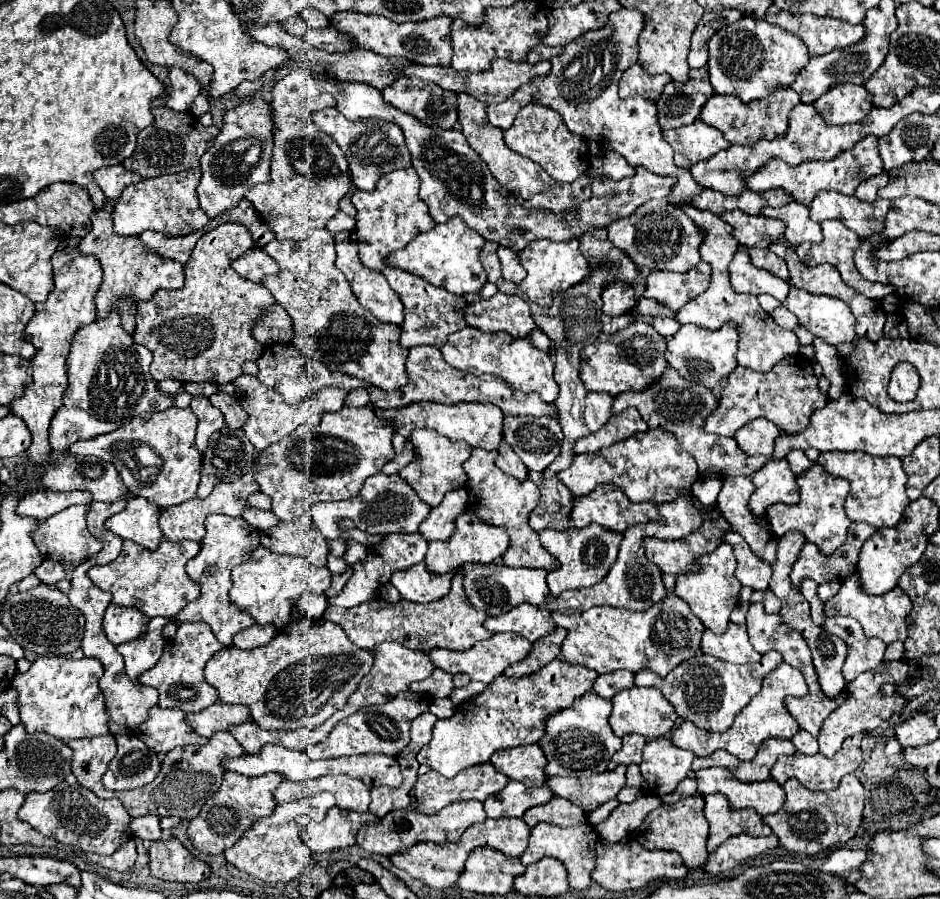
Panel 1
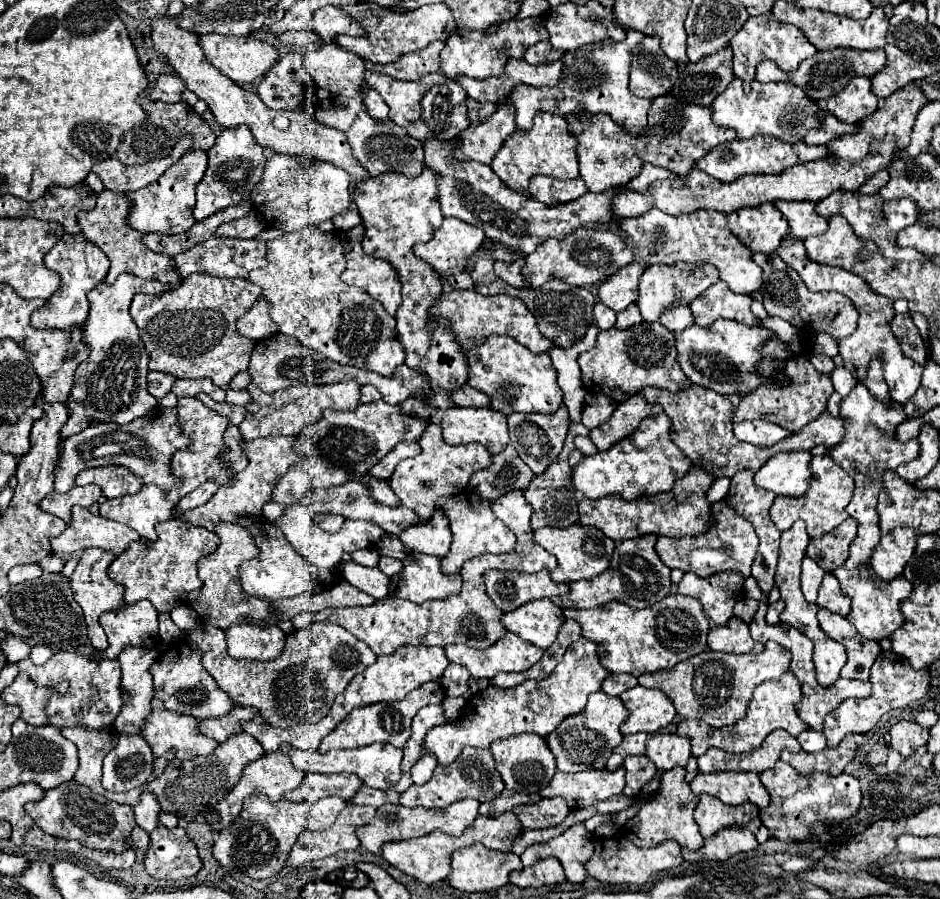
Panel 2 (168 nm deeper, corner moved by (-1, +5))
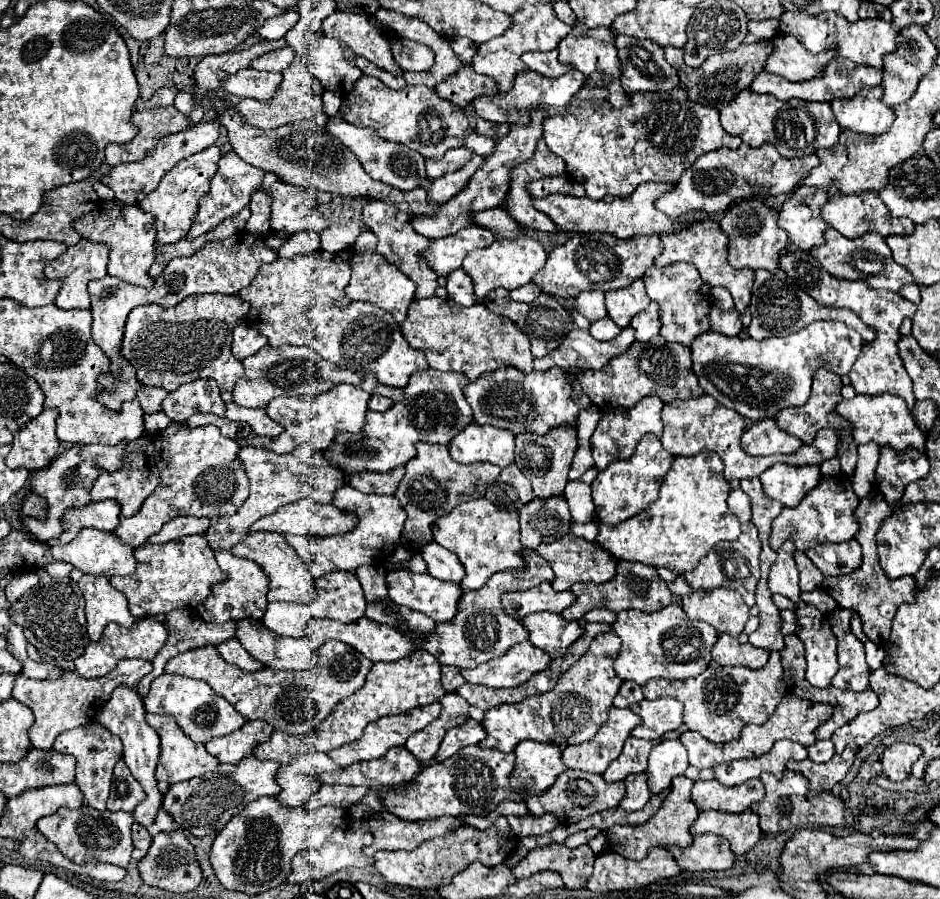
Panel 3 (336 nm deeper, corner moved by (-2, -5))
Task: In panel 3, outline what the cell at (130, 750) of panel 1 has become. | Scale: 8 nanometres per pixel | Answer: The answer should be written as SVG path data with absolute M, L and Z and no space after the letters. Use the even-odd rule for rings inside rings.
M121 759L115 767L113 783L111 783L111 795L107 801L109 811L127 811L133 813L133 809L145 799L145 791L141 791L141 785L133 779L129 767Z

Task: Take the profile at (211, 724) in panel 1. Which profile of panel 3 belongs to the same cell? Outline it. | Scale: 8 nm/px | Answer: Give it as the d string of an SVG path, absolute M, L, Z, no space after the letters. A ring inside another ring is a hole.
M247 721L245 727L229 733L229 735L211 739L205 747L221 763L235 765L241 759L253 755L255 747L259 743L269 741L271 733L273 733L273 727L269 727L265 721Z

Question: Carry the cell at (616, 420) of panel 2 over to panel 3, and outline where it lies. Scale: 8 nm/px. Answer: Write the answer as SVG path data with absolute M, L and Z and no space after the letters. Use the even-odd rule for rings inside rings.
M645 397L639 403L635 403L633 407L619 407L613 409L609 413L605 413L599 423L595 433L591 435L591 455L595 461L595 467L599 471L603 471L611 461L619 461L619 459L629 459L637 447L637 443L641 441L643 435L653 433L655 437L661 437L663 433L663 423L661 423L661 409L663 409L663 401L657 397Z

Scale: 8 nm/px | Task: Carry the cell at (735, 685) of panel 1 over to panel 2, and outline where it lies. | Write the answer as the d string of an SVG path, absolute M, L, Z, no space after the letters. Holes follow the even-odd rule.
M768 641L760 655L730 655L718 651L702 651L700 655L680 661L672 669L662 669L656 673L644 673L638 677L642 687L656 687L668 695L682 719L700 719L710 727L734 725L744 717L752 691L768 681L778 679L790 667L790 653L782 645Z

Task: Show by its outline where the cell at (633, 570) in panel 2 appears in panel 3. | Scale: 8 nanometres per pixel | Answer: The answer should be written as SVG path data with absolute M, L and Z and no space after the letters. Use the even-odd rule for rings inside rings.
M619 561L617 563L617 575L611 581L601 583L601 585L597 585L597 583L577 583L571 589L577 595L577 601L569 609L569 613L567 611L563 613L565 619L567 617L577 619L591 609L601 609L601 607L607 607L609 611L615 611L615 613L619 613L623 609L641 609L645 613L653 613L653 611L659 611L673 601L673 595L667 589L667 583L659 579L655 567L649 567L649 565L643 565L643 563Z

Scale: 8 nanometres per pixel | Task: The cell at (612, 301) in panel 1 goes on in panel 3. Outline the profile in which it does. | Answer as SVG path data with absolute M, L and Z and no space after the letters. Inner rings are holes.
M637 279L621 291L605 293L605 303L607 303L609 319L615 321L623 329L631 323L631 319L639 311L643 311L649 305L649 297L645 295L645 287L643 287L641 279Z

